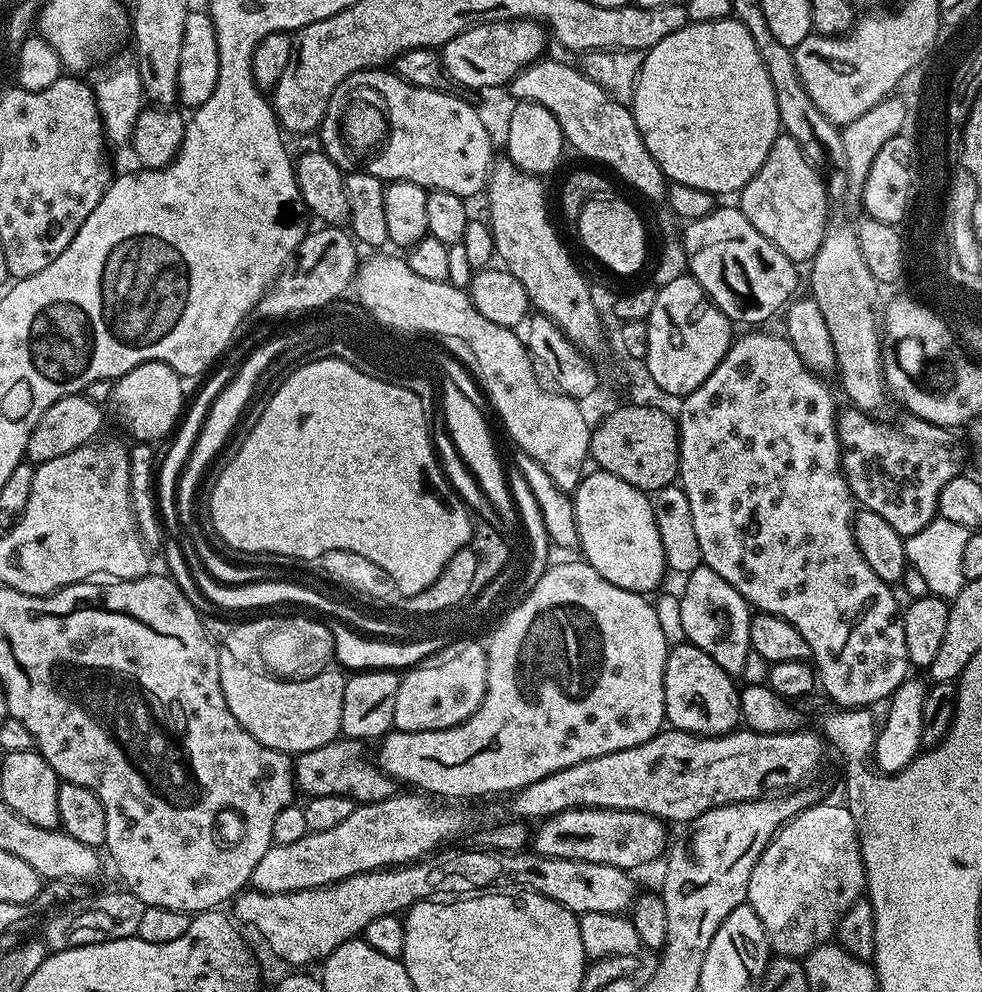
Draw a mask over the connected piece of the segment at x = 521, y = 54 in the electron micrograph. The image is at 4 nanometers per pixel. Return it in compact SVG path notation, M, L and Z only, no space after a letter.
M506 20L503 24L479 24L464 32L460 36L450 38L450 42L442 45L440 52L440 62L444 69L444 75L449 81L461 84L464 88L496 88L500 83L511 82L520 72L521 68L527 68L530 64L535 64L538 53L534 49L528 48L528 40L536 48L540 48L546 40L546 32L541 25L530 20Z

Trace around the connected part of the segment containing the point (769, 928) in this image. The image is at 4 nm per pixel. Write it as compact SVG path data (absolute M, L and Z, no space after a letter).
M814 802L776 831L766 850L758 858L748 883L747 903L758 914L773 953L803 958L809 952L829 943L836 935L836 927L855 900L865 891L864 859L860 856L860 838L850 810L843 803Z

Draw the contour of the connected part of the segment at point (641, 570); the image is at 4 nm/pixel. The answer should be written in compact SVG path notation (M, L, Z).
M592 470L580 481L574 493L576 525L583 559L606 582L622 590L652 594L664 580L666 565L662 538L655 522L655 510L649 493L622 482L614 474Z

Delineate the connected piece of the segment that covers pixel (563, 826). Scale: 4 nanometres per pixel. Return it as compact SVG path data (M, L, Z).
M575 808L547 817L536 832L535 855L578 862L598 862L625 870L640 868L665 855L669 843L665 821L645 812L613 808Z

